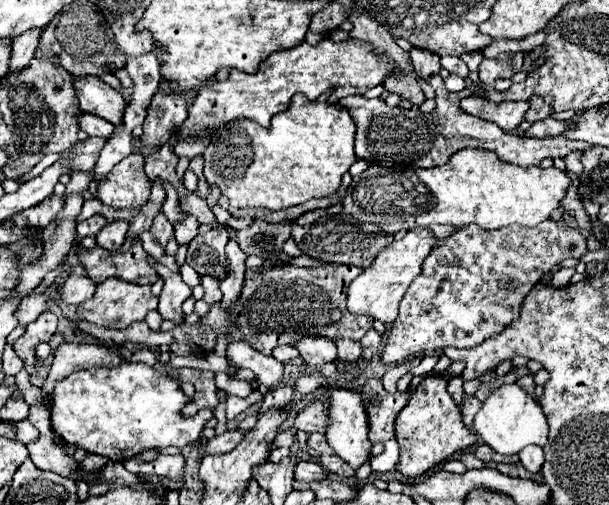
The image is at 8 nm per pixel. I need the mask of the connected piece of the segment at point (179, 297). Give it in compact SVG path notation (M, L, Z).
M150 258L152 264L156 264L156 270L160 272L160 278L164 278L164 290L160 294L160 306L158 312L164 320L172 320L176 326L184 324L184 312L182 304L192 296L192 288L186 286L180 278L180 272L172 272L166 266L158 264L154 258Z

